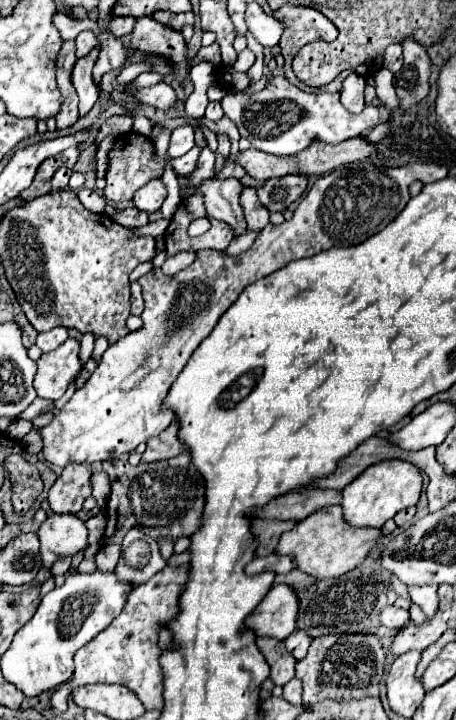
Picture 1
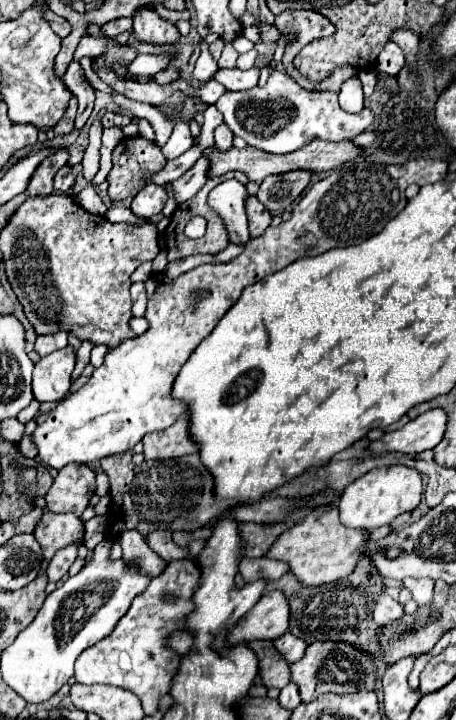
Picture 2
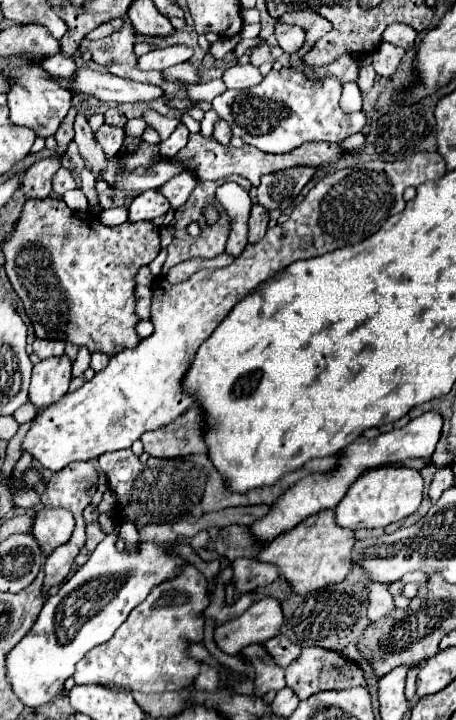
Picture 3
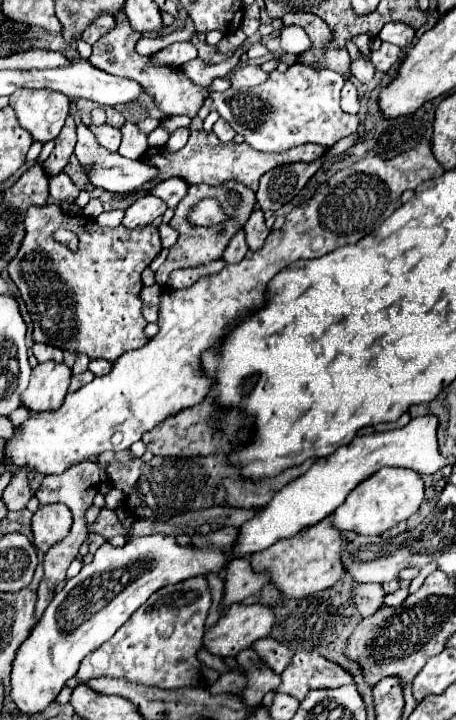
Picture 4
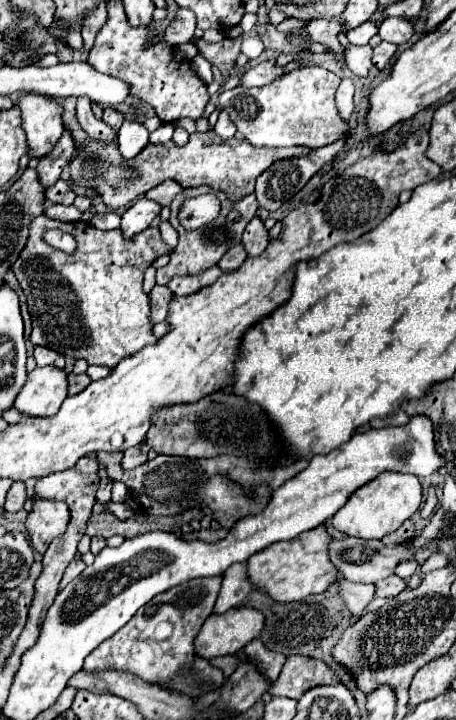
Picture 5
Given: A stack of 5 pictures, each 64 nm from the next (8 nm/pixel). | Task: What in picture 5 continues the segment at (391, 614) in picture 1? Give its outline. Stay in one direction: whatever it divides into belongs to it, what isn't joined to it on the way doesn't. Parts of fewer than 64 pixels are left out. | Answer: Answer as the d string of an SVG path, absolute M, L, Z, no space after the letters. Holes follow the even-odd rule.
M338 578L336 582L340 586L338 594L352 614L360 614L368 606L368 602L374 598L374 592L376 592L374 584L354 584L344 578Z

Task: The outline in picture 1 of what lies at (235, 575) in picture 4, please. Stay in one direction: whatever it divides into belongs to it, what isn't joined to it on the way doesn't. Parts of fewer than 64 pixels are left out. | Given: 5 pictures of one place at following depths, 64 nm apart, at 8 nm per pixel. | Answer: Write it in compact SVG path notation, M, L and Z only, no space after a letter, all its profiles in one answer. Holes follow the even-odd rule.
M270 554L270 556L264 556L264 558L254 558L252 562L248 562L244 566L244 572L248 576L254 576L254 574L260 574L260 572L274 572L274 574L286 574L294 568L294 560L292 556L276 556L276 554Z

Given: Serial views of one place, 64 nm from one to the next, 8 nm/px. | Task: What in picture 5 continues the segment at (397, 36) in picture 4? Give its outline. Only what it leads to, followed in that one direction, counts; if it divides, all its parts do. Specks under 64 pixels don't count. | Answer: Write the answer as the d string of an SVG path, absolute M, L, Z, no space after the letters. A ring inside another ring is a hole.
M386 18L382 24L380 24L380 38L386 40L386 42L392 42L392 44L406 44L412 34L414 34L414 28L408 20L404 18Z

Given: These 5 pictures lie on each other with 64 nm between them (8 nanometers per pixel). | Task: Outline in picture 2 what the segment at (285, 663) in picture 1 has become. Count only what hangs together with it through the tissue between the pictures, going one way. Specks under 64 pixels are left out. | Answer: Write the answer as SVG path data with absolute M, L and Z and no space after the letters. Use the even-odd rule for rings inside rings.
M254 640L252 644L248 644L248 648L258 658L260 678L266 688L284 688L290 682L290 672L288 672L290 666L284 664L284 660L280 660L270 640Z

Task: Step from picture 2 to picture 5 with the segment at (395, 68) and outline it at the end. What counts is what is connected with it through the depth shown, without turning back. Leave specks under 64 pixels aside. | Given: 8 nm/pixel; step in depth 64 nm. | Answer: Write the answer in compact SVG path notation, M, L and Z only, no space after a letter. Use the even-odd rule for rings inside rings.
M380 42L376 48L374 48L374 58L372 58L372 64L378 68L378 70L382 70L386 64L388 64L388 60L394 56L394 44L390 44L390 42Z

